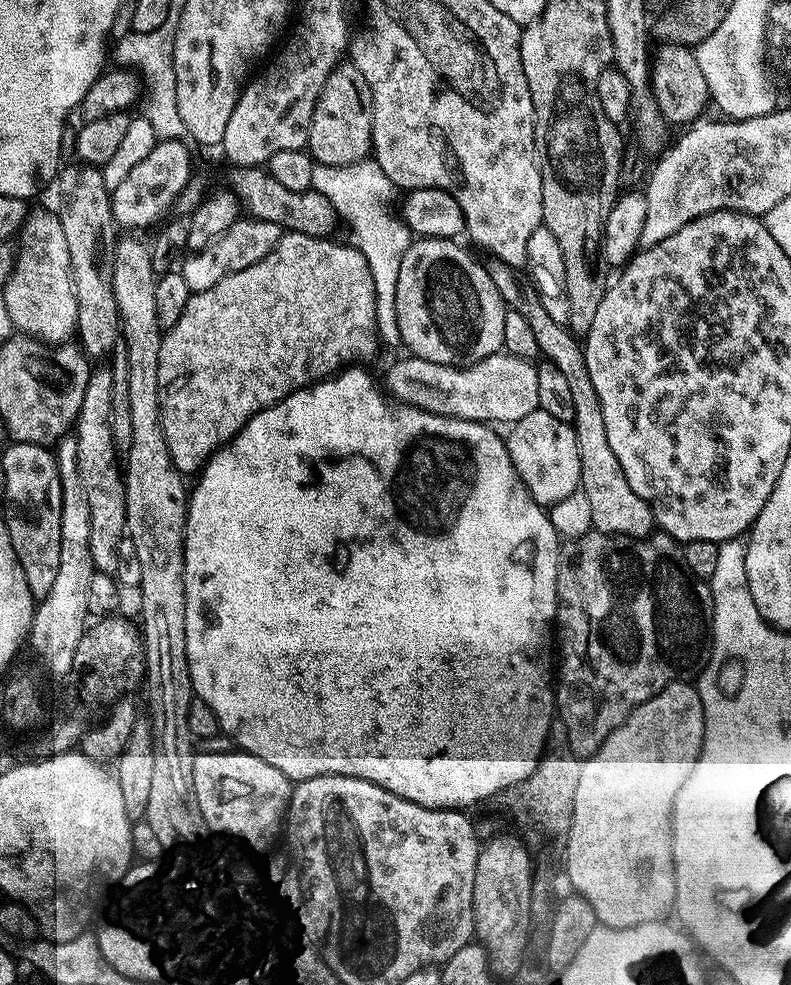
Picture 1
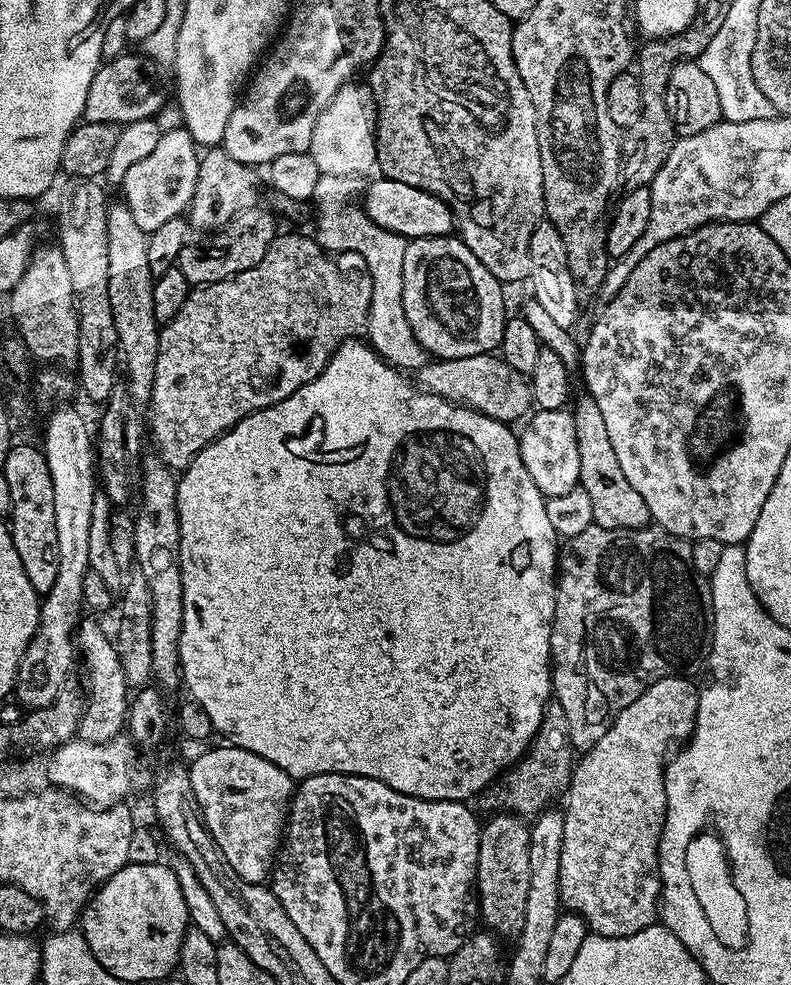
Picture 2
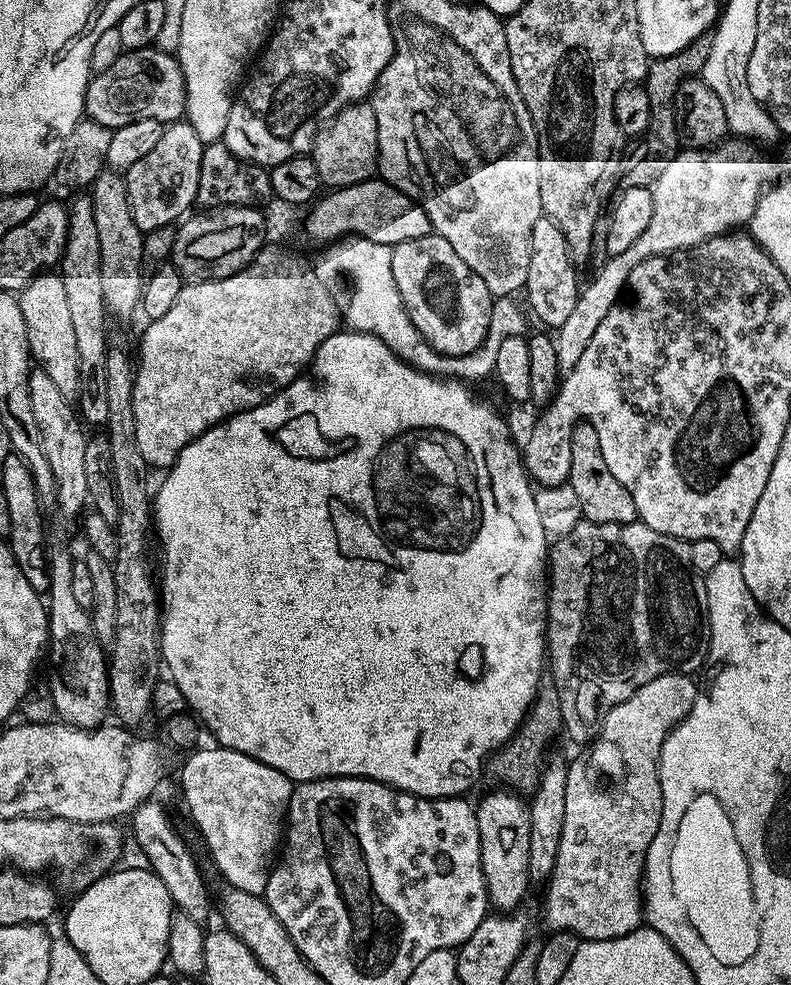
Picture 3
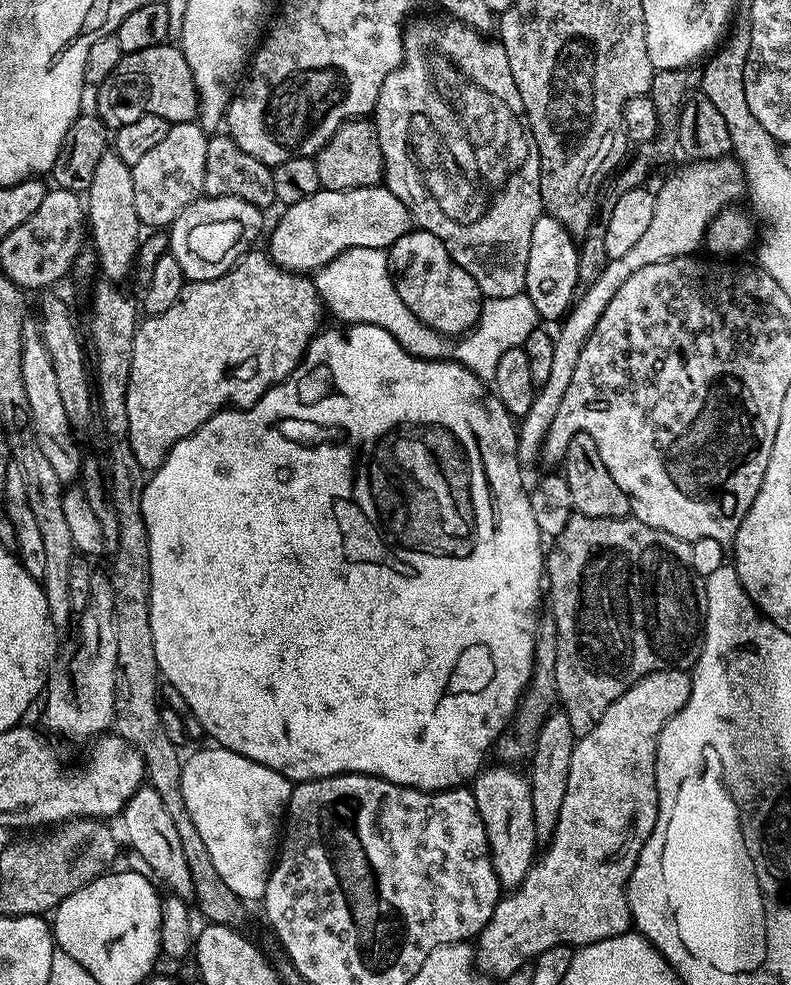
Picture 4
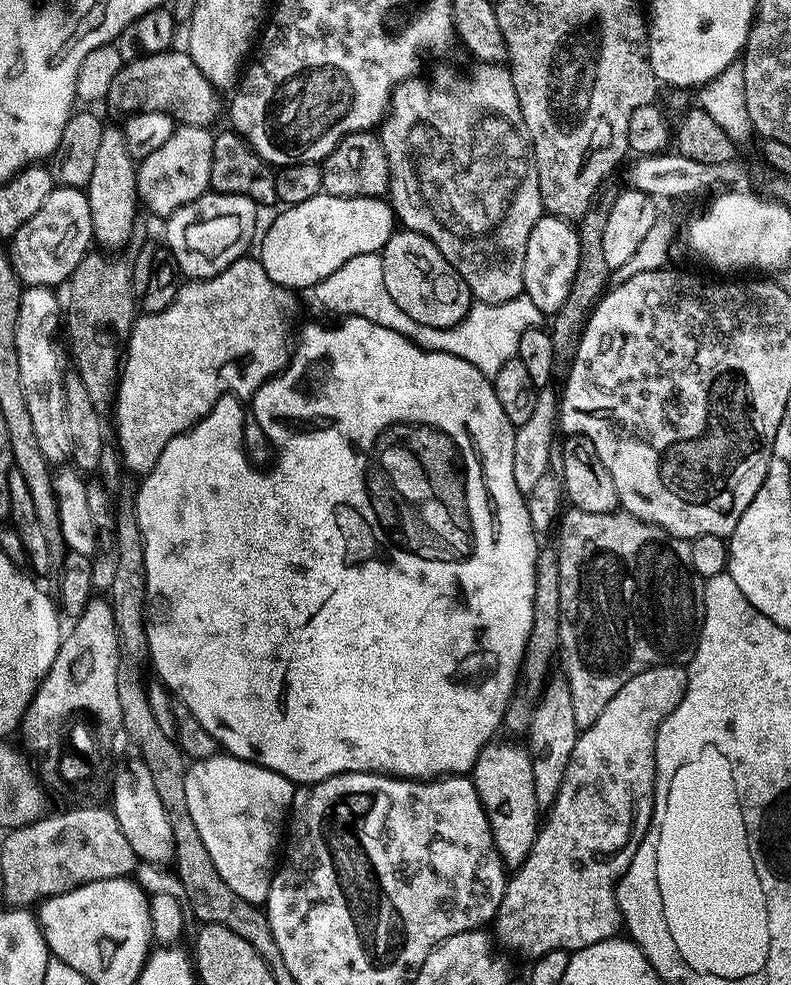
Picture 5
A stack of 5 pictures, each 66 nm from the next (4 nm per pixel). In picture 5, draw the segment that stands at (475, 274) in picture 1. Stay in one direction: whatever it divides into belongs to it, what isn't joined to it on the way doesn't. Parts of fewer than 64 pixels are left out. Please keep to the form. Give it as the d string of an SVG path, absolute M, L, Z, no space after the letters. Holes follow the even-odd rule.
M397 230L386 242L382 253L382 278L390 298L398 302L398 310L410 314L414 322L435 328L453 328L474 303L472 292L460 272L426 238L417 232Z

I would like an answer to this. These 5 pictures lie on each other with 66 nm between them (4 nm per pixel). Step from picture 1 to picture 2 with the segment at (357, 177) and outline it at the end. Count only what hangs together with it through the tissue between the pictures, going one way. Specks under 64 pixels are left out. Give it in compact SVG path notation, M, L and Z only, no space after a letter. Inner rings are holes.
M320 176L318 190L314 197L316 204L316 232L314 239L325 252L357 252L368 267L372 279L372 297L368 300L368 337L367 343L375 348L377 356L397 370L415 370L429 363L430 357L414 338L404 317L404 307L400 297L400 275L404 257L405 237L397 232L388 232L372 223L364 215L363 207L348 204L352 195L359 193L361 181L355 176L334 178Z

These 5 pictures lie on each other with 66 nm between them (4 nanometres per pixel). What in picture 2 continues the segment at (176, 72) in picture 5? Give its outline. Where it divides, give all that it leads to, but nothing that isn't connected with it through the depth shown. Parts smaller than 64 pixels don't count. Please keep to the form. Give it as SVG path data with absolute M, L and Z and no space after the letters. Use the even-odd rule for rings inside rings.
M125 54L101 63L86 94L83 119L87 122L106 122L123 126L159 117L164 103L170 100L169 89L168 92L164 89L164 76L160 72L163 72L161 65L143 54Z

